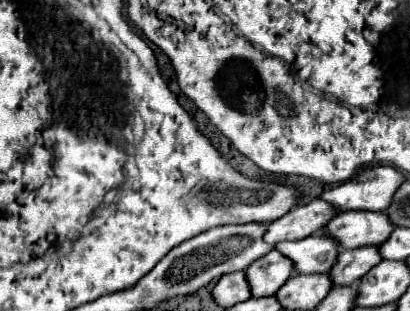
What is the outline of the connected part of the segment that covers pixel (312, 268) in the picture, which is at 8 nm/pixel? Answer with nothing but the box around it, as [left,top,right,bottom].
[276,234,338,274]

